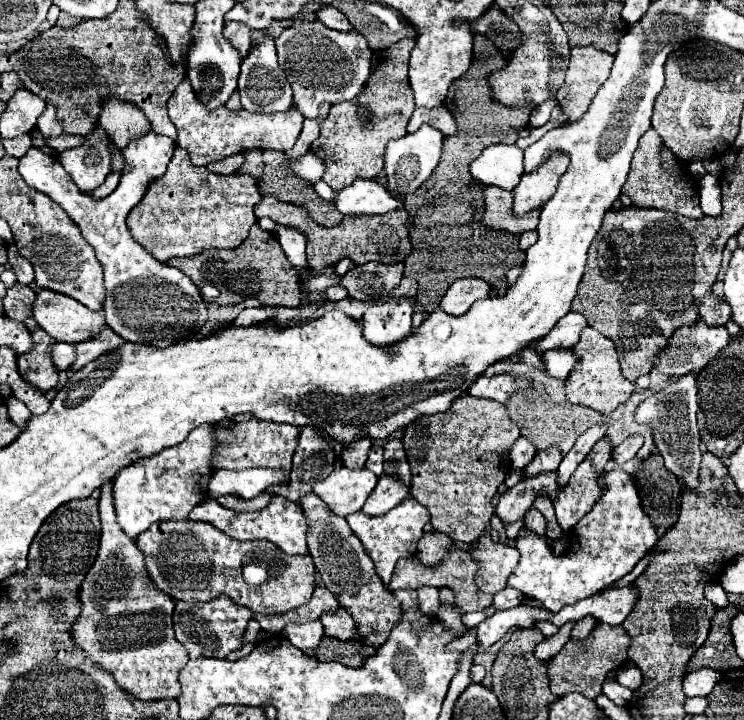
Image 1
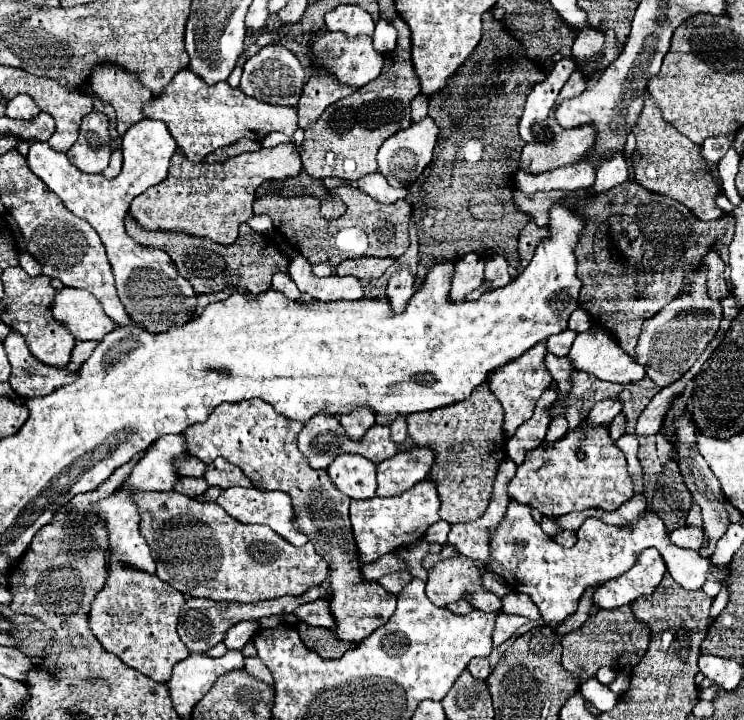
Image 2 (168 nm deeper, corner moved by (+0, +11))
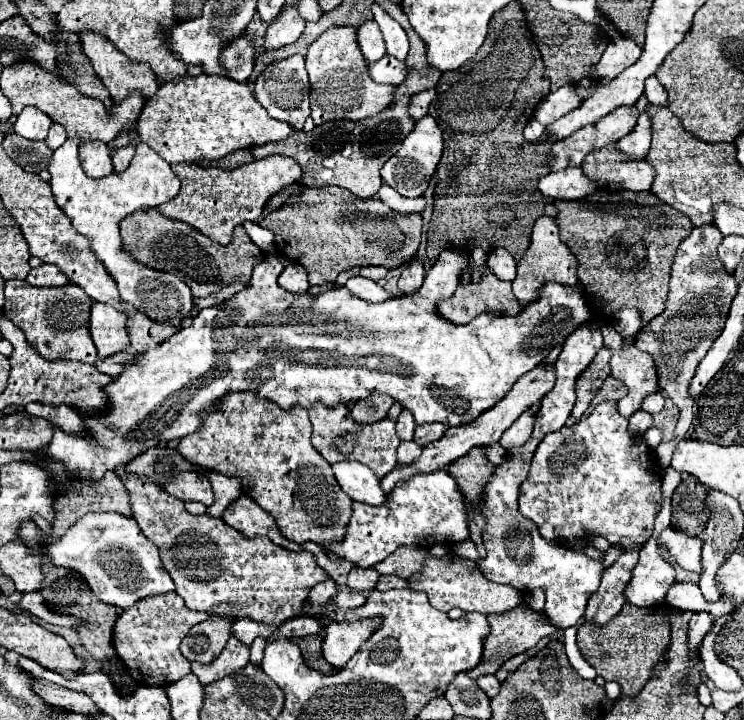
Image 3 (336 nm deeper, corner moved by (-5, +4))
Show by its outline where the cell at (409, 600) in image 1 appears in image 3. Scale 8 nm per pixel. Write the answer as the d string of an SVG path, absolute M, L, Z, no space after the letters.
M381 576L375 588L379 592L389 592L389 590L395 590L395 588L409 588L409 582L399 578L399 576Z

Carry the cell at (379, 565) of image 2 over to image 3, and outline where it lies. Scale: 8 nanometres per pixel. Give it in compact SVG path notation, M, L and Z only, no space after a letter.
M351 568L349 572L349 580L347 580L347 586L357 590L357 592L371 592L379 580L379 572L375 568L369 568L369 570L363 570L363 568Z

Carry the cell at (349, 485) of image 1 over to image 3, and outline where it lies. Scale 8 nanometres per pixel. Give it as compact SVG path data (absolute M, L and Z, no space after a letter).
M337 462L333 464L335 478L343 492L357 502L379 506L387 500L387 494L381 490L379 478L371 468L361 462Z

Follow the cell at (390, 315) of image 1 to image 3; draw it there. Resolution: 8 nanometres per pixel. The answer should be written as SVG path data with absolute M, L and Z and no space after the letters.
M411 260L411 262L405 266L405 270L401 272L401 276L399 276L399 284L397 284L397 286L399 286L399 292L401 292L403 296L411 296L411 294L415 294L415 292L421 288L423 280L425 280L423 264L417 262L417 260Z

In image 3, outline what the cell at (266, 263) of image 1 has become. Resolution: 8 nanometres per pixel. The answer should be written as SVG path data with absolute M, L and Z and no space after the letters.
M157 208L137 210L129 214L121 222L121 238L123 238L123 248L129 250L135 260L139 260L141 264L149 264L155 270L163 270L179 276L185 284L189 284L195 298L215 294L223 286L235 282L247 286L251 282L251 272L255 264L265 260L263 250L251 242L243 226L235 228L229 246L221 246L185 222L159 216Z

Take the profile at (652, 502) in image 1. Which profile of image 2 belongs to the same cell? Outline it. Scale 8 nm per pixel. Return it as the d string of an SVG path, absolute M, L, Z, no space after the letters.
M668 461L658 475L656 491L652 497L652 509L664 521L668 531L680 529L686 525L686 515L692 507L690 491L684 485L678 463Z

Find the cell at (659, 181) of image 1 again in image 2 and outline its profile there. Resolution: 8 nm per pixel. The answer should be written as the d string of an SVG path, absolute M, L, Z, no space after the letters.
M648 91L644 93L644 107L632 133L636 135L636 149L632 153L634 179L642 187L680 201L702 221L712 221L724 215L724 211L716 205L716 197L722 193L718 163L706 161L698 145L694 145L688 137L684 137L668 121L664 121L656 101Z

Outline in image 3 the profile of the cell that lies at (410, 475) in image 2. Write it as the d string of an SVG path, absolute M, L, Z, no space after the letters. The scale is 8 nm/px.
M537 366L531 372L523 374L511 388L511 392L507 392L507 396L503 396L503 400L499 400L499 404L495 404L493 408L489 408L487 412L483 412L479 418L475 418L471 424L465 426L457 426L457 428L449 428L445 432L445 436L437 442L431 442L429 446L423 448L423 454L407 466L397 466L395 470L391 470L383 480L381 480L381 488L385 494L393 492L393 488L401 482L407 482L409 478L413 478L415 474L429 474L429 472L437 472L437 470L447 470L447 466L461 458L463 454L467 454L473 446L489 446L493 442L497 442L501 438L501 434L529 408L539 406L541 398L553 388L555 384L555 368L553 366Z

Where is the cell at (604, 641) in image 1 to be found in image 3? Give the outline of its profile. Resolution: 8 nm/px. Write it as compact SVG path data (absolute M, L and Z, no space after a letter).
M625 604L617 616L605 626L597 624L583 624L577 630L577 646L583 658L603 676L607 682L615 680L621 684L625 696L635 696L645 682L651 678L653 666L663 658L663 652L669 644L671 628L669 620L663 616L665 606L651 608L637 608Z

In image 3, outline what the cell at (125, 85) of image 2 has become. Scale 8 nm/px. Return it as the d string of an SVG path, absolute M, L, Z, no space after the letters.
M85 32L83 38L81 38L81 44L83 44L85 56L91 60L91 66L95 68L95 74L99 76L99 80L103 82L103 86L111 92L113 102L123 102L129 96L129 92L133 92L133 90L141 90L145 100L149 100L157 92L159 84L157 84L155 74L151 72L151 68L147 64L135 64L135 62L131 62L123 52L119 52L117 48L113 48L113 44L109 40L105 40L103 36Z

